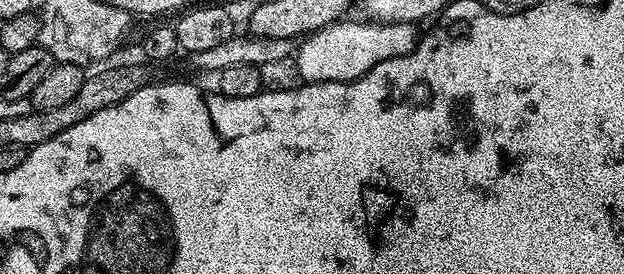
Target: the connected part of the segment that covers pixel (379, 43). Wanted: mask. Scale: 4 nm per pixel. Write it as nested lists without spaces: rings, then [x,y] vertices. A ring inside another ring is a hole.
[[[344,19],[333,25],[321,27],[315,33],[309,33],[298,42],[293,56],[297,67],[301,71],[304,82],[325,83],[326,81],[358,81],[361,75],[365,75],[377,63],[385,63],[385,59],[397,59],[401,55],[409,55],[417,47],[421,36],[421,29],[414,21],[409,23],[358,23],[354,25],[350,19]]]

